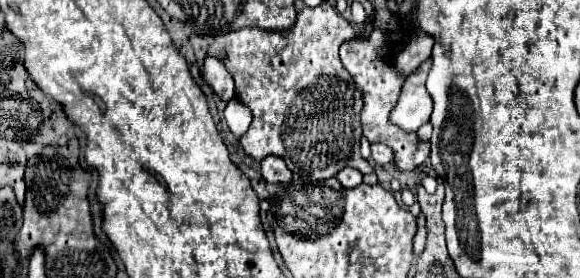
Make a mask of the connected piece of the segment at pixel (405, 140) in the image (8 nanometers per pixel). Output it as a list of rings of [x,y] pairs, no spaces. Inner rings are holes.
[[[374,24],[374,32],[368,42],[362,40],[350,40],[344,42],[340,48],[340,58],[344,68],[350,72],[350,76],[358,82],[358,86],[364,92],[364,112],[362,112],[362,128],[364,128],[364,138],[368,138],[370,144],[380,142],[386,144],[394,152],[392,164],[402,170],[416,170],[424,164],[424,160],[430,154],[430,142],[420,140],[416,132],[404,132],[396,124],[390,122],[390,112],[396,106],[396,100],[400,96],[402,84],[406,80],[404,74],[400,74],[392,62],[392,46],[388,40],[388,30],[382,30],[378,24]]]

